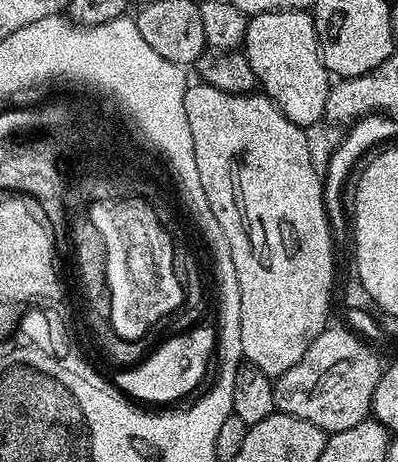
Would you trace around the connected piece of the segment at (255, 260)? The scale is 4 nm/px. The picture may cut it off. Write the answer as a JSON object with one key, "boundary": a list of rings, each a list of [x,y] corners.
{"boundary":[[[201,82],[189,85],[184,94],[184,118],[188,118],[188,130],[192,130],[192,150],[196,150],[196,170],[200,174],[200,182],[204,185],[204,194],[208,198],[208,206],[212,206],[212,214],[216,214],[216,222],[220,222],[220,230],[224,230],[224,238],[228,238],[228,250],[232,254],[232,266],[236,266],[236,282],[240,286],[240,334],[237,343],[242,343],[240,352],[251,365],[258,368],[269,378],[284,374],[284,370],[292,370],[300,358],[304,358],[304,350],[312,346],[312,342],[326,327],[330,316],[330,287],[334,284],[334,245],[336,240],[331,233],[330,220],[326,216],[325,198],[323,196],[323,177],[314,169],[314,160],[310,157],[310,144],[306,141],[307,133],[298,124],[293,124],[280,111],[269,96],[265,94],[228,94],[224,90],[216,90],[216,86],[208,86]]]}

